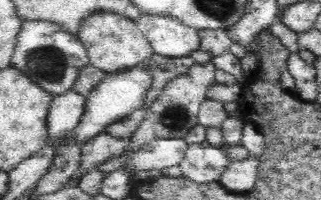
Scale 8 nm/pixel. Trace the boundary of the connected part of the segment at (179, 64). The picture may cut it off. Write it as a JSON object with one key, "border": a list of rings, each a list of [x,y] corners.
{"border":[[[154,54],[152,58],[144,64],[144,67],[148,65],[148,67],[151,68],[154,83],[148,91],[143,107],[149,109],[154,100],[162,94],[162,90],[166,89],[166,84],[186,75],[194,67],[195,63],[194,58],[190,56],[172,59],[171,57]]]}

